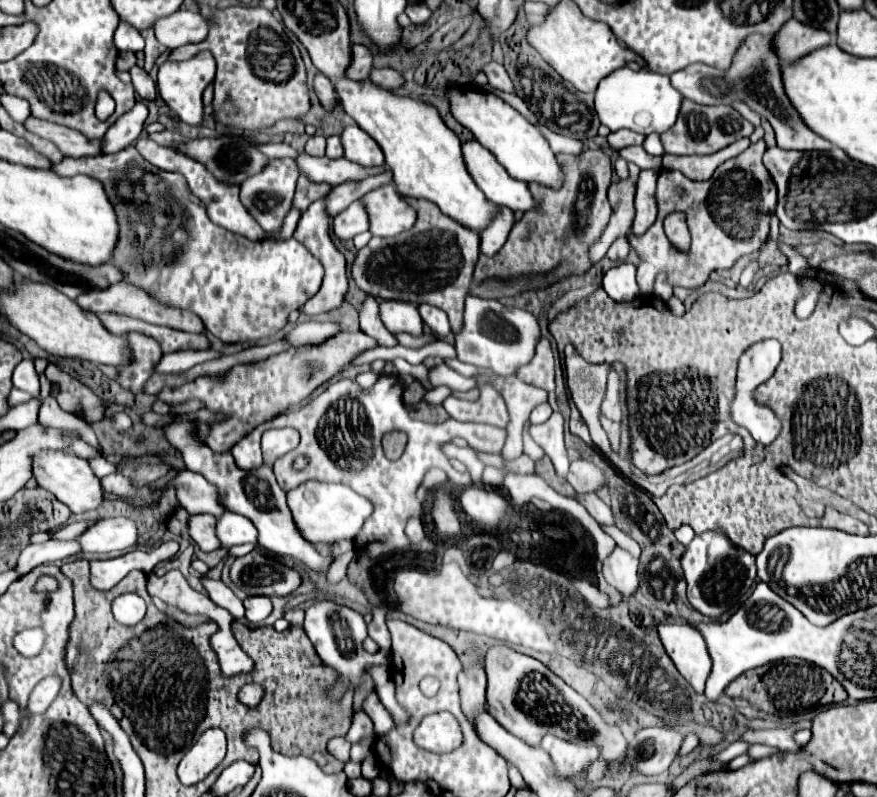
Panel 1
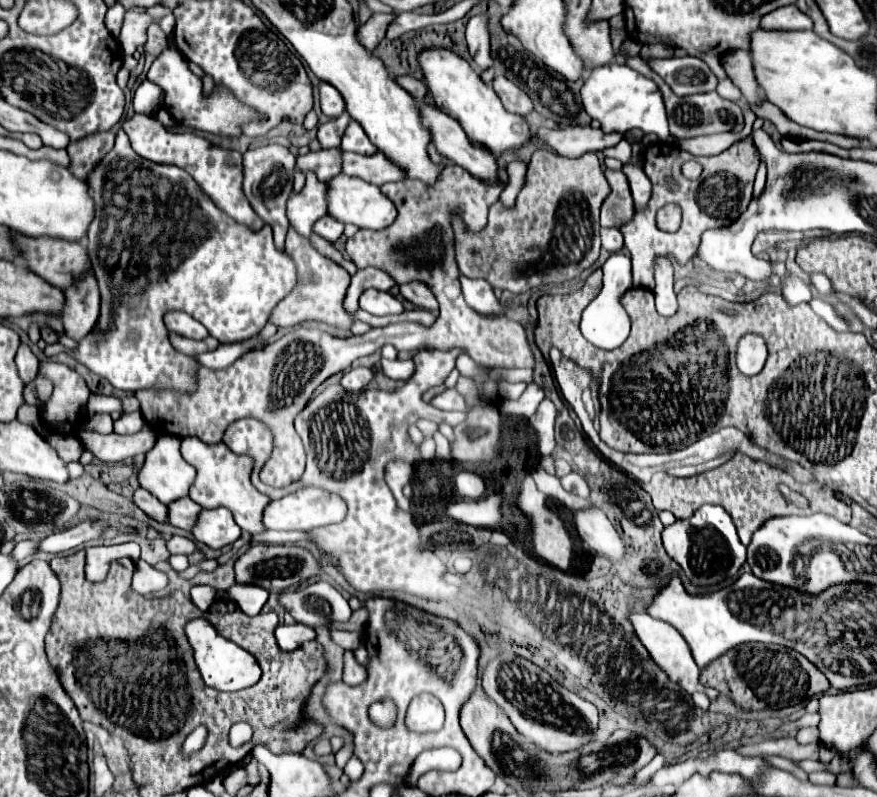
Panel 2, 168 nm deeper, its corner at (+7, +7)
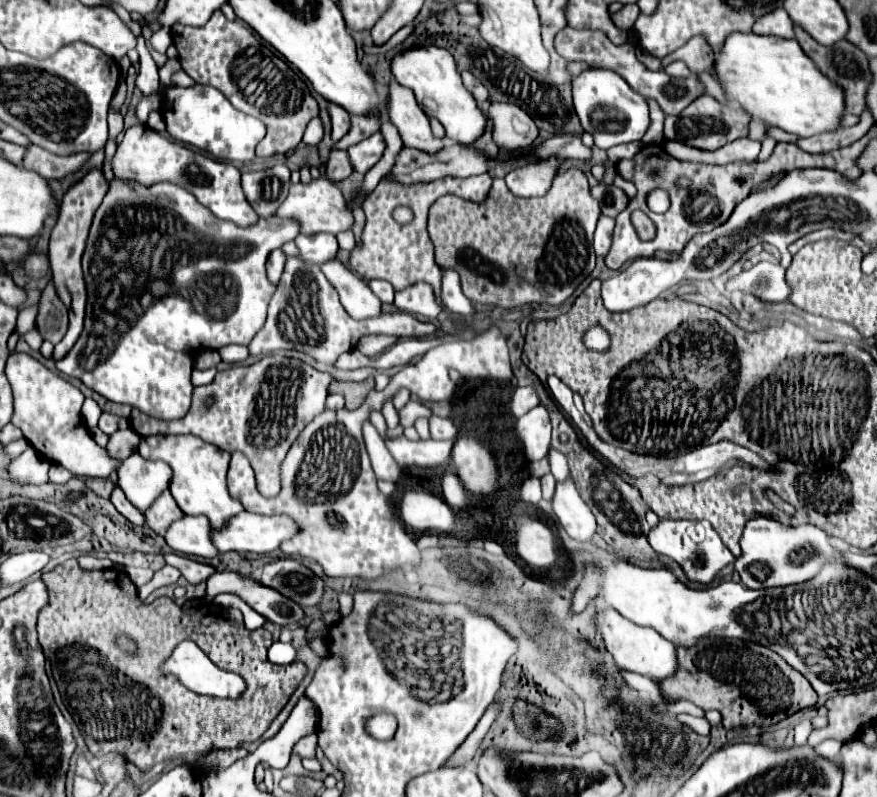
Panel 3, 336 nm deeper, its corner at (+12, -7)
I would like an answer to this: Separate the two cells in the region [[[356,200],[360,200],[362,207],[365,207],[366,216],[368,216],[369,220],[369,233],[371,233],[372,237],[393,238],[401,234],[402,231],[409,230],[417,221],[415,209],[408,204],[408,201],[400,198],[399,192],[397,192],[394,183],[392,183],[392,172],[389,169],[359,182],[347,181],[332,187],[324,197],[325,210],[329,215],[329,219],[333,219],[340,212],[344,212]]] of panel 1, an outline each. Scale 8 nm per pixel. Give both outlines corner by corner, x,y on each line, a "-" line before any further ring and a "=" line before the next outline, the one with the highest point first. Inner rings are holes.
386,172
360,180
359,182
344,182
341,185
332,187
330,192
324,197
325,210
329,219
335,218
340,212
344,212
352,202
360,200
366,192
371,192
374,188
379,188
382,184
392,183
392,172
=
394,183
382,184
366,192
360,201
365,207
372,237
393,238
409,230
417,221
415,209
400,198

